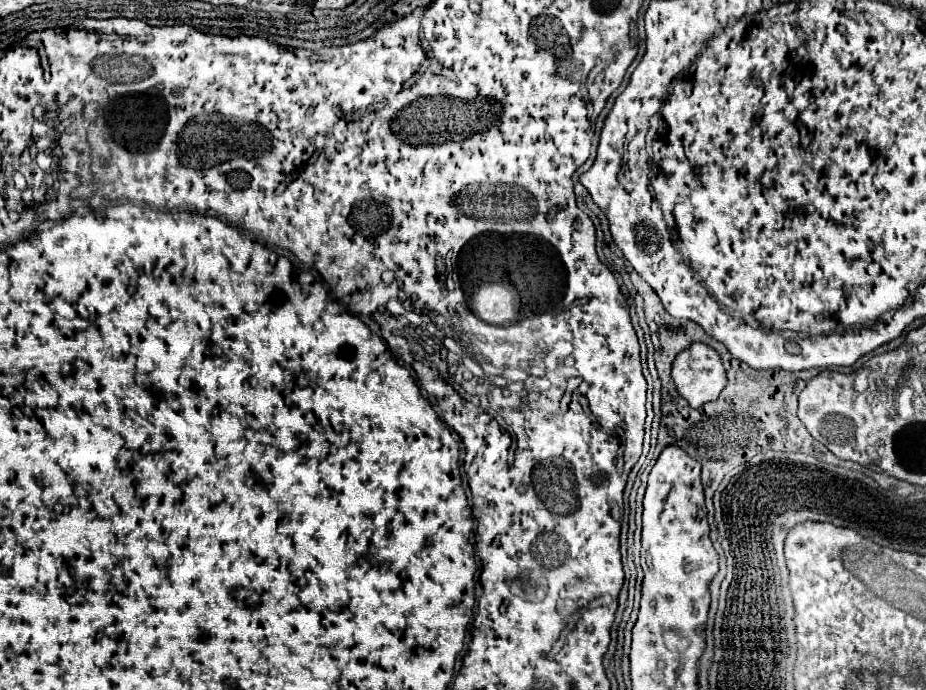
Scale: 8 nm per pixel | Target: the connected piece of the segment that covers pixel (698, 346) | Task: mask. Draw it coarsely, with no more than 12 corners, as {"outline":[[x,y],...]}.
{"outline":[[703,342],[675,356],[671,376],[693,408],[727,386],[721,356]]}

